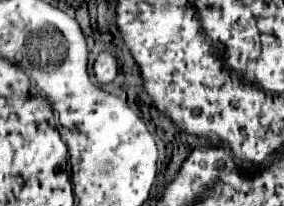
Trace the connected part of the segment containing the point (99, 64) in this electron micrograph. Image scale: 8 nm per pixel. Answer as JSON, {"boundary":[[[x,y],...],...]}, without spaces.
{"boundary":[[[99,53],[99,57],[95,59],[95,65],[93,65],[93,73],[95,73],[95,79],[105,85],[105,83],[111,83],[117,75],[117,63],[115,63],[115,57],[111,53]]]}

